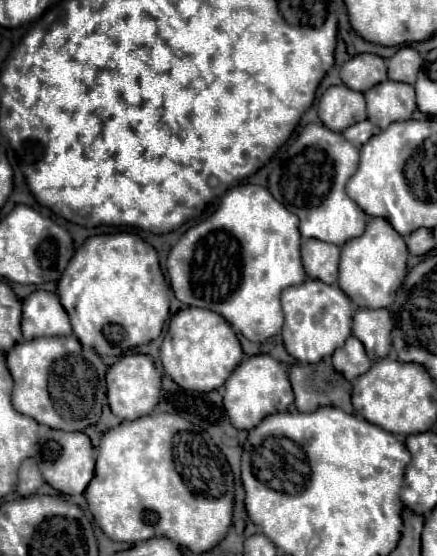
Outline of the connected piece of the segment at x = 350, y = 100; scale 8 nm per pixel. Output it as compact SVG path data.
M330 86L320 102L318 102L318 116L324 126L334 132L342 132L348 126L366 120L366 104L364 94L354 92L342 86Z

